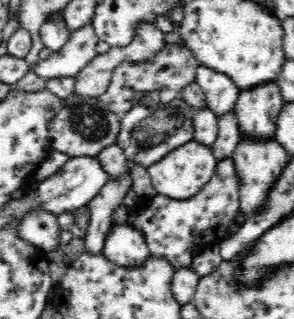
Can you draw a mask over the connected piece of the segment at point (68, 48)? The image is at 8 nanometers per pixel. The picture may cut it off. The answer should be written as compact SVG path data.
M90 23L78 30L73 30L71 39L48 59L39 59L30 68L30 73L46 81L74 77L97 57L95 47L97 47L98 40Z

